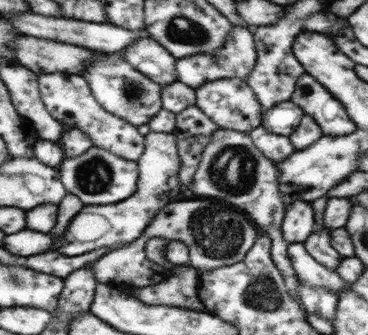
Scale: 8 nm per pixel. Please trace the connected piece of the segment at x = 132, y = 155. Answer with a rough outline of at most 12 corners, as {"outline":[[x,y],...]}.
{"outline":[[84,76],[37,79],[50,115],[137,162],[145,136],[97,101]]}

